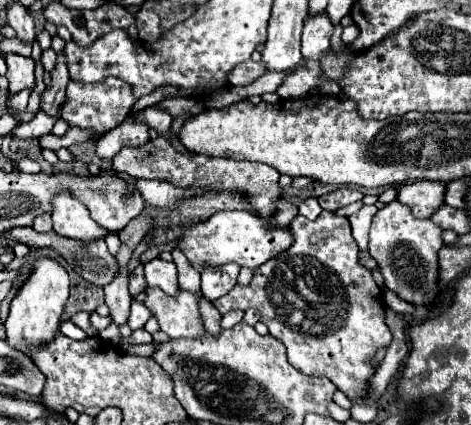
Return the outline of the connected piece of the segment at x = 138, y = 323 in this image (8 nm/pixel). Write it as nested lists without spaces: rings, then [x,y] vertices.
[[[132,301],[132,313],[130,313],[130,319],[128,319],[130,329],[140,329],[140,327],[144,327],[144,323],[148,321],[148,317],[150,317],[148,307],[146,307],[144,303]]]

